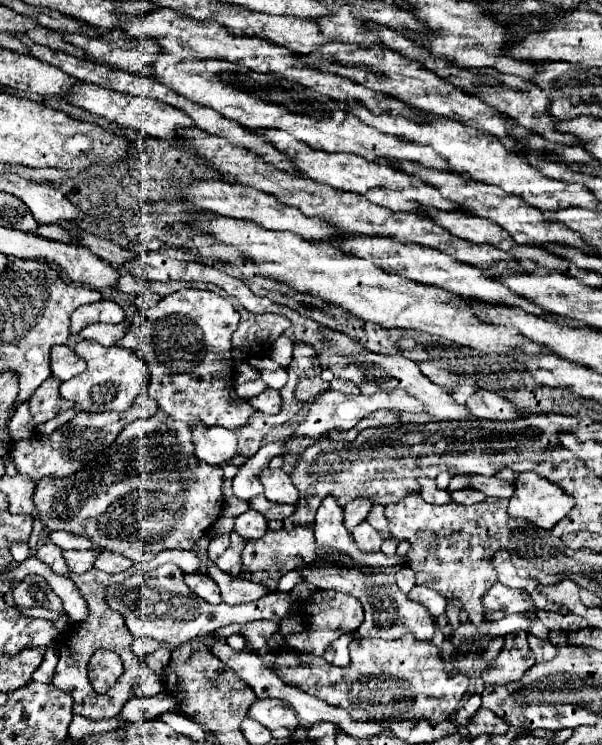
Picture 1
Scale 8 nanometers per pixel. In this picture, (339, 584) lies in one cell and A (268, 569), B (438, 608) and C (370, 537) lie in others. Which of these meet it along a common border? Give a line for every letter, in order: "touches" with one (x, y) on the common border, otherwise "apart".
A: touches (306, 564)
B: touches (420, 603)
C: apart

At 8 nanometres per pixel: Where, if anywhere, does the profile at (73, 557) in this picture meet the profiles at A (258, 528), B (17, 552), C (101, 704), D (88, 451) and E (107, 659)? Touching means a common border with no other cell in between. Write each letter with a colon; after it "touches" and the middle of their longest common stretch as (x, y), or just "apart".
A: apart
B: apart
C: touches (81, 573)
D: apart
E: apart

